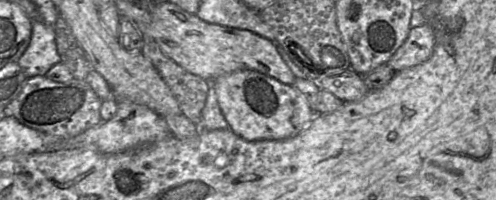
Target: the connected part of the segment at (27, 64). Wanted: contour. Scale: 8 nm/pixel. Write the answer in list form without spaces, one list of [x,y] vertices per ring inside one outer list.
[[[43,20],[33,21],[29,45],[17,61],[22,71],[27,78],[45,76],[53,65],[60,62],[54,27]]]

